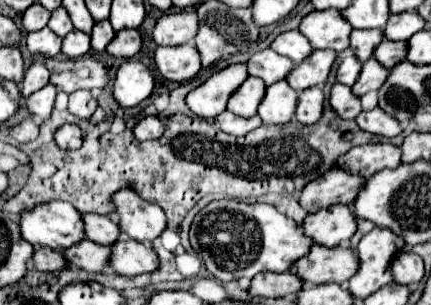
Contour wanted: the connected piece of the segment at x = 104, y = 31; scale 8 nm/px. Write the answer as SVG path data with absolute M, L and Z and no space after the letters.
M109 19L95 23L93 33L91 33L91 47L95 51L105 51L107 43L111 43L111 39L115 39L115 29L111 27Z

